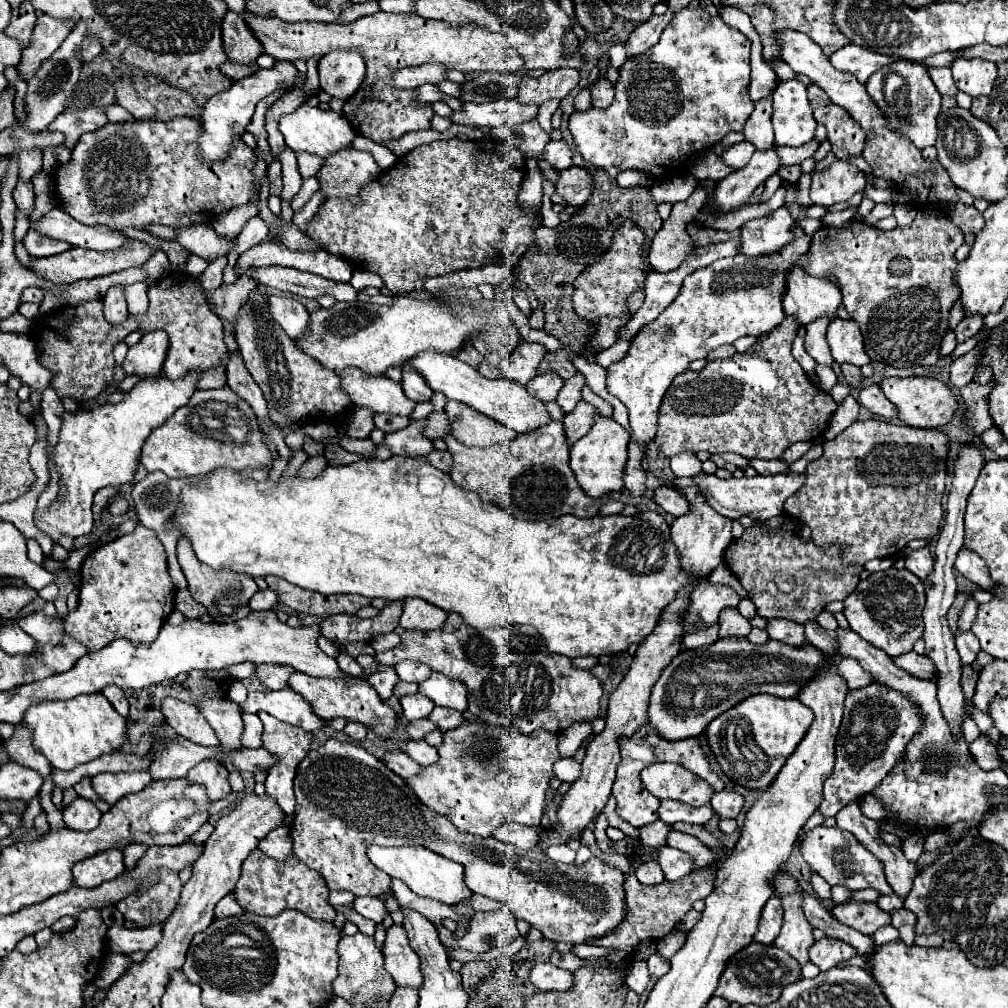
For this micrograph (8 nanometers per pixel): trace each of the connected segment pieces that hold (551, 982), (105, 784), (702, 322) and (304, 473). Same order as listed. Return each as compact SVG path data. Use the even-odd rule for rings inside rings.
M549 962L535 964L529 972L529 980L543 992L567 992L573 988L573 972L561 970Z
M133 770L133 772L115 772L115 774L97 774L91 778L93 790L101 796L101 800L115 804L123 796L131 792L139 792L153 782L149 770Z
M801 236L795 242L787 246L787 250L781 250L777 258L759 258L757 262L749 262L749 258L741 258L739 254L733 258L717 260L705 268L695 270L683 280L683 286L677 294L677 298L647 326L643 326L633 338L631 346L623 360L611 364L607 368L607 392L619 398L627 412L629 412L629 424L631 424L631 440L629 440L629 460L625 464L625 488L635 498L643 498L647 492L645 480L647 472L643 470L643 460L647 454L647 446L653 442L657 432L657 410L659 404L671 386L673 378L685 370L689 370L689 364L697 358L707 358L707 354L723 344L733 344L741 336L761 336L769 330L773 330L783 318L785 312L781 310L781 282L785 282L785 270L797 262L801 254L809 250L811 236Z
M313 456L313 458L307 458L307 462L299 468L299 476L301 478L315 478L323 472L323 468L327 466L327 460L325 456Z

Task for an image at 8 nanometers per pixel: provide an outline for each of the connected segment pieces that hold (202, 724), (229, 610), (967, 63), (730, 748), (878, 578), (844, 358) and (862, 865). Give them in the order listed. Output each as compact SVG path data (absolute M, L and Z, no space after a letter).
M165 698L161 712L167 720L167 724L187 740L201 744L201 746L221 746L219 738L215 736L209 722L201 716L197 706L185 704L177 698Z
M181 538L177 544L177 558L179 558L183 574L189 582L191 596L207 608L207 614L213 618L213 622L217 622L217 624L237 622L251 612L249 600L259 590L253 578L249 578L245 574L233 574L231 570L209 570L209 566L197 562L197 556L193 554L193 550L191 550L189 542L185 542L185 538Z
M957 58L951 70L957 88L969 96L987 96L997 78L995 62L983 58Z
M755 694L741 700L733 710L717 716L705 730L707 744L725 776L735 784L761 790L771 786L785 760L793 754L813 722L813 712L799 700Z
M889 568L885 572L869 574L869 578L857 584L857 590L849 594L845 600L845 616L849 626L857 630L863 638L869 638L873 646L881 646L887 654L899 656L913 650L915 640L923 634L923 606L925 606L925 586L923 582L909 570Z
M835 318L827 328L827 344L835 362L865 366L869 364L869 356L863 348L863 336L855 320Z
M817 826L811 832L807 832L801 840L801 850L803 858L809 862L811 870L821 874L827 884L835 886L841 884L849 890L863 890L863 888L873 888L879 894L893 894L893 888L885 880L883 872L883 862L871 854L851 832L841 830L837 826L827 828L827 826Z

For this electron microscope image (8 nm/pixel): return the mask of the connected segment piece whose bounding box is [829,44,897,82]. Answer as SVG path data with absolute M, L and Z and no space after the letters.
M847 44L841 50L837 50L829 60L837 70L851 72L859 78L859 82L865 82L873 72L877 72L881 66L885 66L897 58L871 52L857 44Z

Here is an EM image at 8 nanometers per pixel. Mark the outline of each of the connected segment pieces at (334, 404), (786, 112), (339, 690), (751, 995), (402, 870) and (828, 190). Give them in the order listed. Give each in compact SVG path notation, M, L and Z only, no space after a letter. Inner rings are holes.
M257 288L235 316L235 340L245 368L263 390L269 404L269 416L277 426L293 426L293 422L337 416L351 408L349 396L339 390L339 376L333 370L323 368L315 358L309 358L309 354L285 334L269 312L269 296L261 294Z
M799 80L779 82L773 92L775 146L803 146L813 140L815 118L807 100L805 84Z
M293 672L289 678L289 688L295 690L297 694L301 694L311 704L313 712L323 720L333 720L337 716L343 716L351 722L361 722L361 724L373 728L377 736L391 736L391 732L397 724L395 712L385 702L381 702L377 692L373 690L373 686L365 678L355 678L355 676L349 676L349 678L345 678L345 676L315 678L309 674Z
M751 942L749 946L745 946L743 950L739 950L735 956L727 960L715 994L729 1002L739 1002L741 1006L745 1004L767 1006L779 998L783 986L795 980L799 980L799 966L789 954L785 954L783 950L777 950L777 946Z
M369 846L367 848L369 860L389 874L391 878L403 880L417 896L427 896L443 904L457 904L471 896L467 890L467 884L463 880L463 866L447 860L435 852L429 852L429 848L423 846L399 846L399 848L385 848L385 846Z
M843 160L833 162L823 172L811 178L811 200L813 204L831 206L837 202L847 202L855 192L865 188L865 174Z

